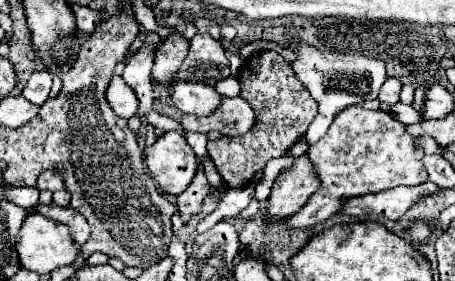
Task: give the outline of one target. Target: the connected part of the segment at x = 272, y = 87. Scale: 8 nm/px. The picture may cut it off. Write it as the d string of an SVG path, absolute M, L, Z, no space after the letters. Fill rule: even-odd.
M260 51L250 55L238 75L238 81L242 87L240 95L256 113L256 125L242 137L222 137L218 141L208 141L210 159L228 187L248 185L252 177L264 169L268 159L282 157L286 149L306 133L312 117L316 115L316 101L308 95L300 81L296 81L290 65L276 51Z

